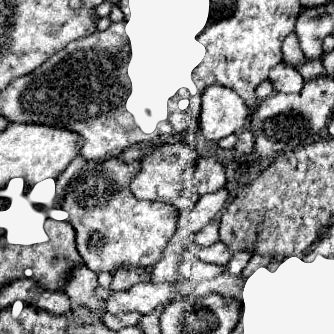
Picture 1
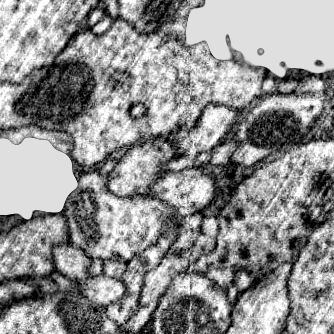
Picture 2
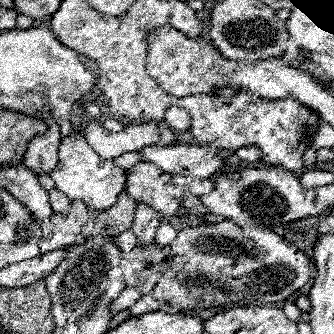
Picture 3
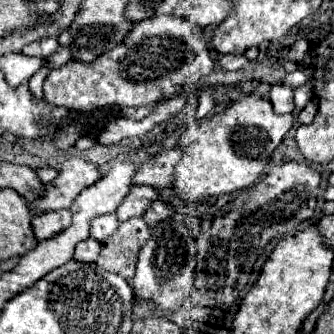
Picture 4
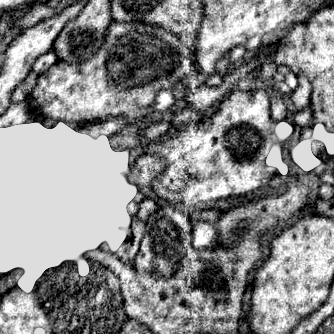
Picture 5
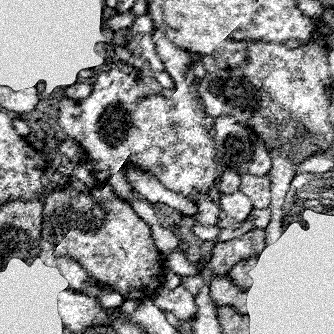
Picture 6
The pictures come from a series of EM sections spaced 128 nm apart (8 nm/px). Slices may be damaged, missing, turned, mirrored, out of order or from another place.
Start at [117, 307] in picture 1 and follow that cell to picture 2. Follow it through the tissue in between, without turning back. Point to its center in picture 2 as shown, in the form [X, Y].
[103, 290]

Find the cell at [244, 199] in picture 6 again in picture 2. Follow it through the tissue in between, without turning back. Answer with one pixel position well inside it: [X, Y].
[189, 192]

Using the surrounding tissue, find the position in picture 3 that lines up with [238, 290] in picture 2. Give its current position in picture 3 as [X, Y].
[145, 307]

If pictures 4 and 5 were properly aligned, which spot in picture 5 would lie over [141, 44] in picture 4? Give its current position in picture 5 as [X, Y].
[140, 38]

